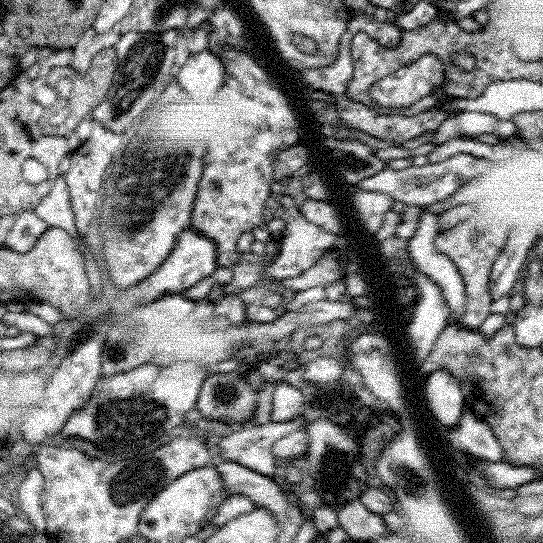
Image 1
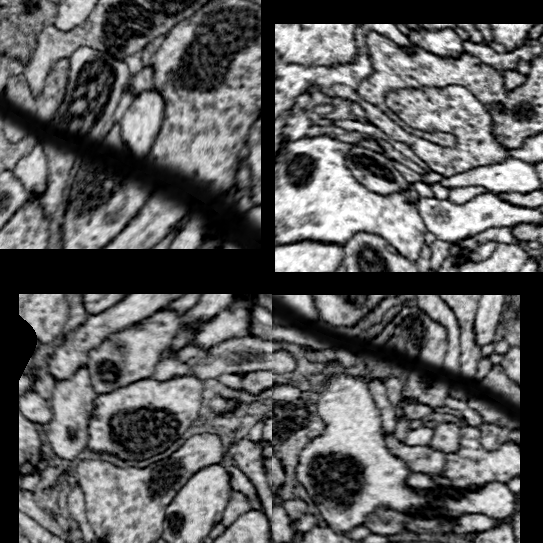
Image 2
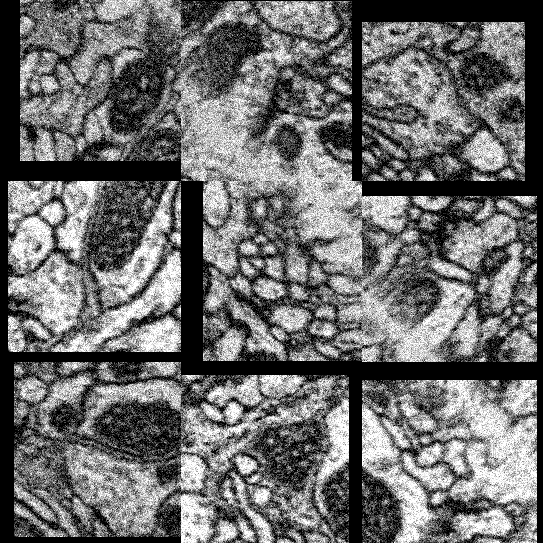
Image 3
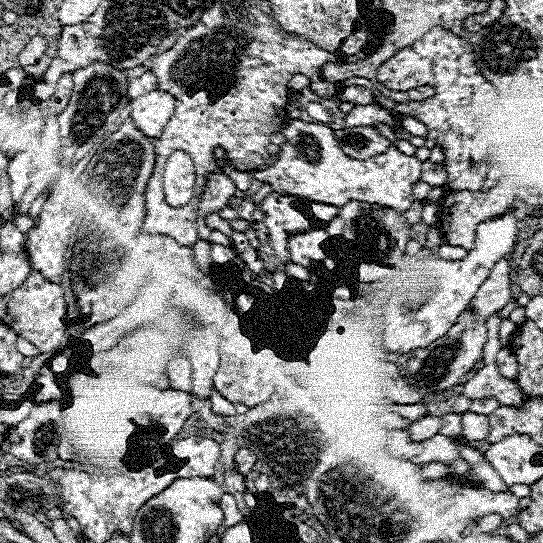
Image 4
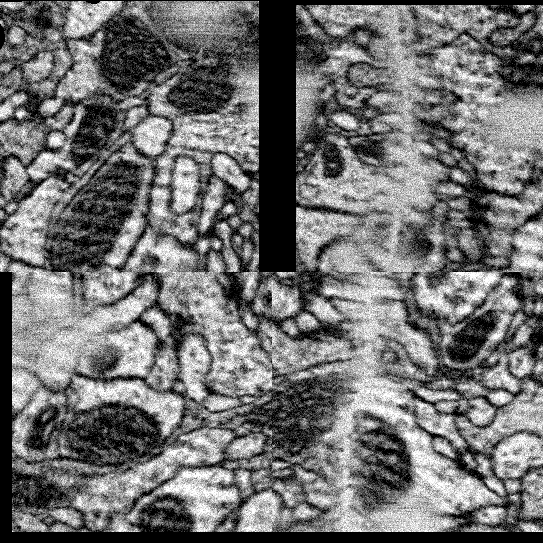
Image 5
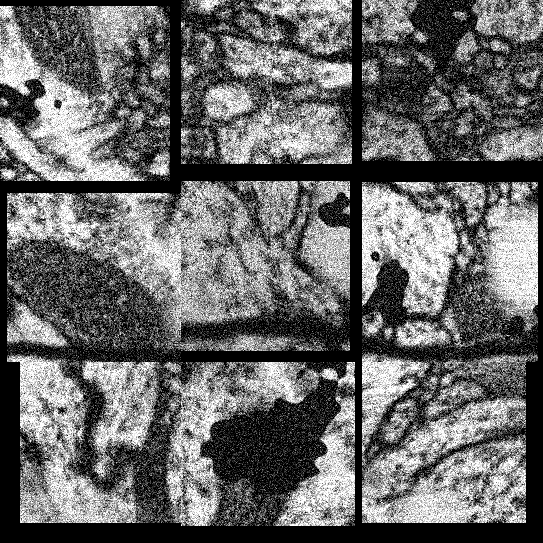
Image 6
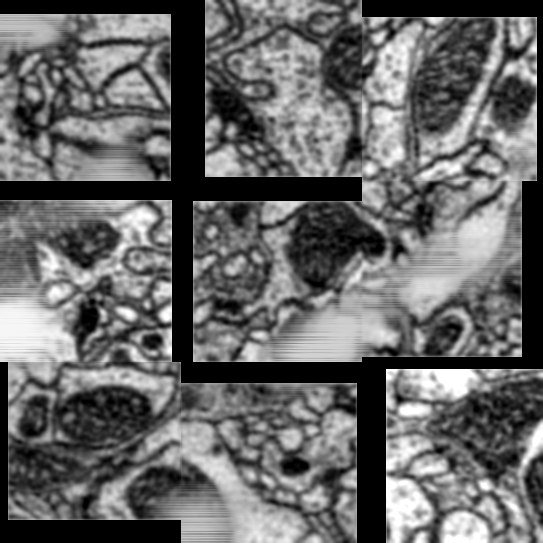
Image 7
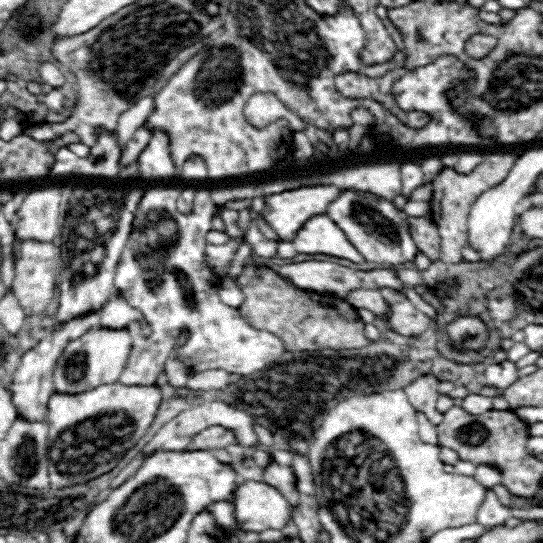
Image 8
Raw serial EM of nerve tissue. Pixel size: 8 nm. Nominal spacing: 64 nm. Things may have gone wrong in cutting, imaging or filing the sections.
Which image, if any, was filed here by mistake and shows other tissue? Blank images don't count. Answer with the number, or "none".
6

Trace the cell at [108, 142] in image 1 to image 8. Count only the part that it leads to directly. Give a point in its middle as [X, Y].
[38, 218]

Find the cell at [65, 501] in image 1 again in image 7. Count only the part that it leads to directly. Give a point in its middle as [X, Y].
[390, 457]

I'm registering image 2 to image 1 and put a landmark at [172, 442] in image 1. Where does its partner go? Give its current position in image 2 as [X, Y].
[186, 443]

